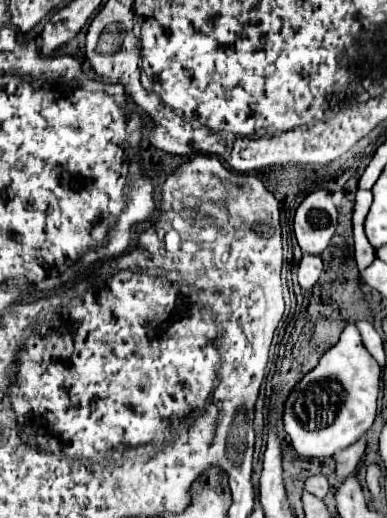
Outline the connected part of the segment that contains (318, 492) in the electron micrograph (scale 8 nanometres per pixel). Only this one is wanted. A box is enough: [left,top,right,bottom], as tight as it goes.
[304,474,330,498]

